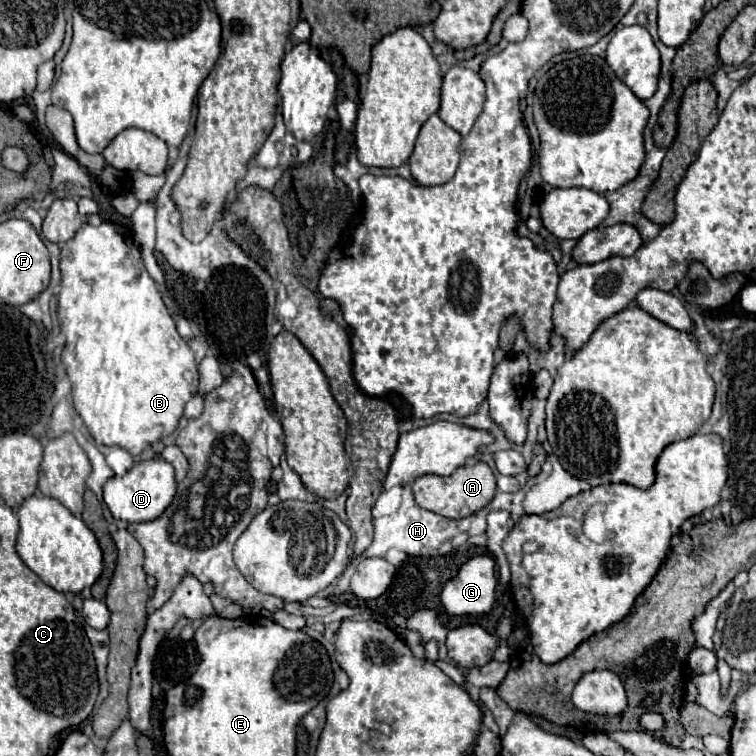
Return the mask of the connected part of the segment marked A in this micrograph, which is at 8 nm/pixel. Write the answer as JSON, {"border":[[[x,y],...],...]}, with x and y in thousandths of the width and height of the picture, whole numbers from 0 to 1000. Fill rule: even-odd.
{"border":[[[634,610],[631,615],[607,618],[594,631],[560,628],[546,636],[546,652],[549,652],[552,668],[557,668],[573,679],[581,679],[586,684],[594,684],[594,687],[612,687],[612,684],[620,684],[628,676],[639,673],[642,668],[649,665],[649,660],[655,657],[655,649],[657,649],[655,628],[652,628],[649,618],[639,610]]]}

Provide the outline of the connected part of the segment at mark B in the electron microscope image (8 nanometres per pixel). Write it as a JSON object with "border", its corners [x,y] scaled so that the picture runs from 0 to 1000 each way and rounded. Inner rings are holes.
{"border":[[[142,292],[128,300],[110,295],[99,313],[81,327],[81,364],[78,425],[94,451],[94,459],[83,464],[83,480],[97,512],[99,541],[128,586],[157,589],[173,602],[187,602],[192,591],[234,567],[245,533],[261,520],[263,499],[255,464],[234,440],[168,300]]]}

